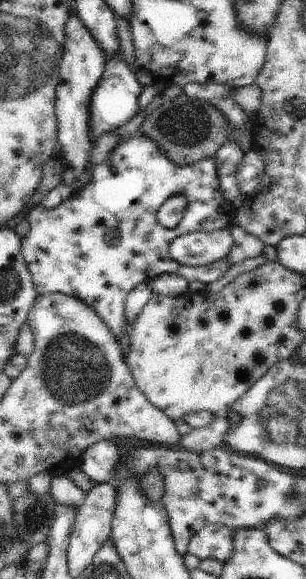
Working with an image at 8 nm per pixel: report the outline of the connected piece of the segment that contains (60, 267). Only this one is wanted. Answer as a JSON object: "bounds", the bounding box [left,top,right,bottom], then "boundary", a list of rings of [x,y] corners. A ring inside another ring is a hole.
{"bounds":[20,132,236,338],"boundary":[[[138,132],[117,144],[103,162],[92,168],[89,182],[70,194],[59,206],[47,209],[40,204],[29,208],[25,214],[30,224],[29,232],[21,239],[20,247],[39,295],[63,293],[81,299],[101,317],[114,337],[119,338],[126,325],[124,302],[129,292],[139,283],[150,282],[162,274],[176,274],[186,281],[195,280],[208,285],[227,272],[230,267],[227,258],[207,266],[190,267],[173,260],[168,250],[171,241],[178,236],[194,232],[212,233],[227,228],[234,221],[236,209],[225,200],[214,157],[192,165],[177,166],[155,140]],[[181,193],[188,200],[185,216],[177,226],[166,229],[156,219],[159,207],[172,196]]]}

